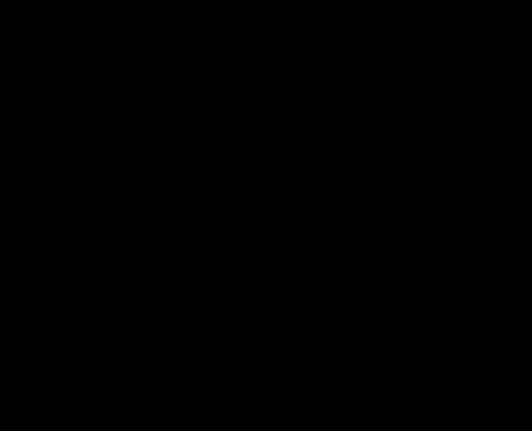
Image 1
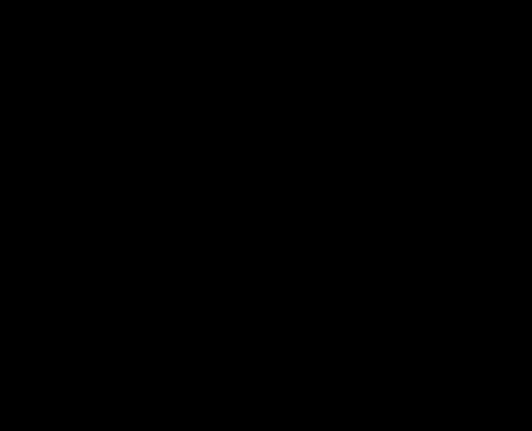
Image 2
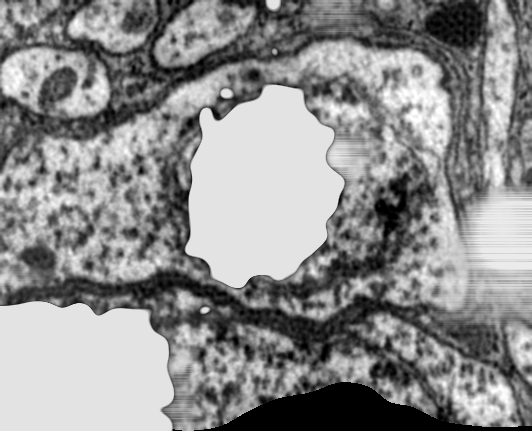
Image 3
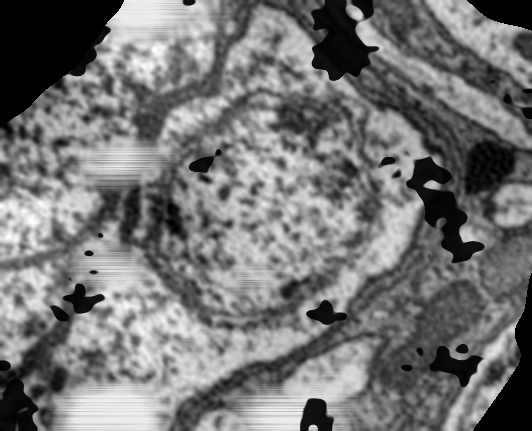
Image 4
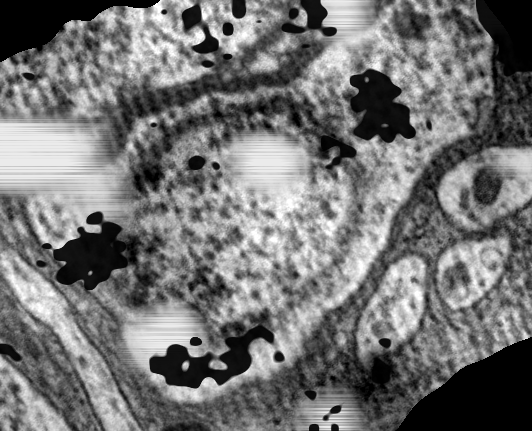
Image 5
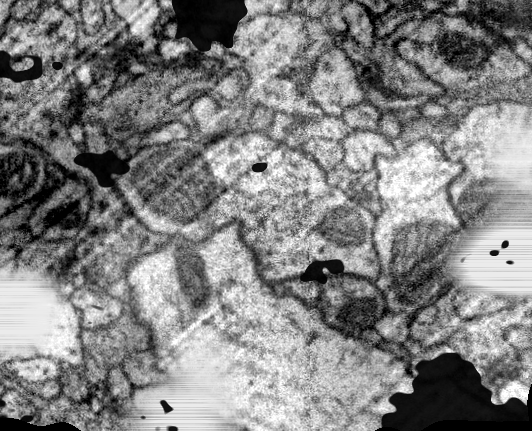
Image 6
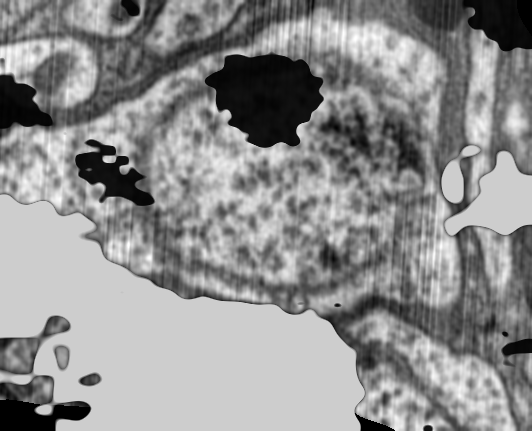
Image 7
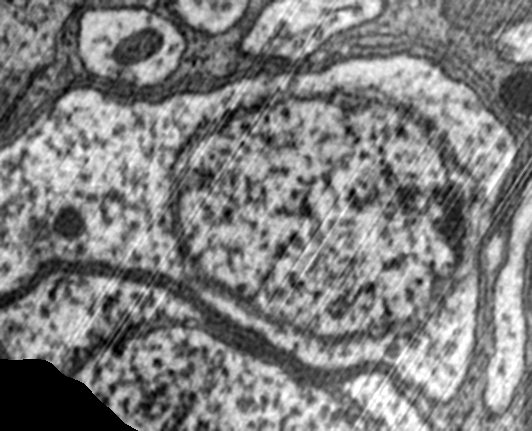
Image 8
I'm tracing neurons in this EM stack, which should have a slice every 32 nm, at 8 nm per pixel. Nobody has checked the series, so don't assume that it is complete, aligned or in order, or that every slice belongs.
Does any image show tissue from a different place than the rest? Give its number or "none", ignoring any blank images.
6

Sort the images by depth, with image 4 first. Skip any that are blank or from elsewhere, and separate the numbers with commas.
4, 3, 5, 7, 8

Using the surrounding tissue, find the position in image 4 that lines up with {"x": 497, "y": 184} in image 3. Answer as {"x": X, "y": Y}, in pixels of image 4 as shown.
{"x": 380, "y": 41}

